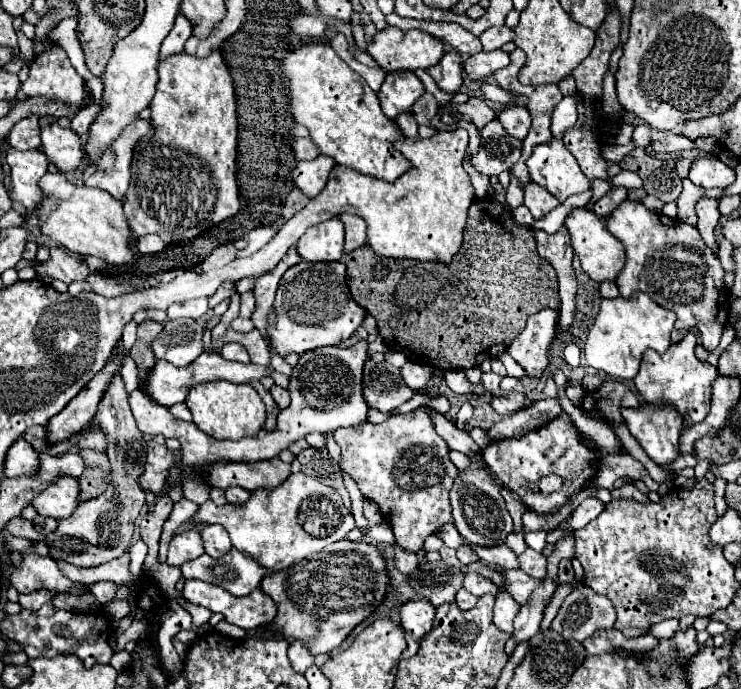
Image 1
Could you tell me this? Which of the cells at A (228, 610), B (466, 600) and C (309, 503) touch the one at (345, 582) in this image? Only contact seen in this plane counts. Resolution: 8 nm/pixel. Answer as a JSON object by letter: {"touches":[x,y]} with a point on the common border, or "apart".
{"A":{"touches":[272,601]},"B":"apart","C":{"touches":[307,557]}}

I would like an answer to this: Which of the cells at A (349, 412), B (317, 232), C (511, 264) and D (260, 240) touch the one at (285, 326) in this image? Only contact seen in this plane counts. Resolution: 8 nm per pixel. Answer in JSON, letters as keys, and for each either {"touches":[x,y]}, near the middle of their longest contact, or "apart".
{"A":{"touches":[318,348]},"B":{"touches":[320,261]},"C":{"touches":[349,291]},"D":"apart"}

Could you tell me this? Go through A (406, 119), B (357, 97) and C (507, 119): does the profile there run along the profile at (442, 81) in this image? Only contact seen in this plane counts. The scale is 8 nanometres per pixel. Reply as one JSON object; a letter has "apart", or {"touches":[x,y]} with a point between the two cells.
{"A":"apart","B":"apart","C":"apart"}

